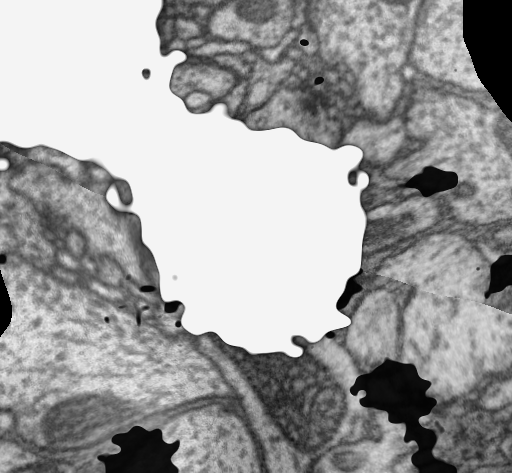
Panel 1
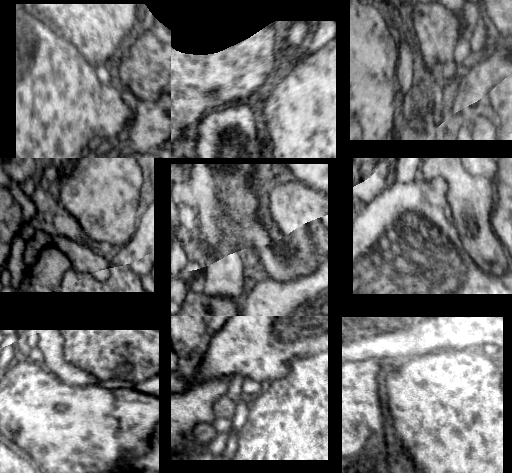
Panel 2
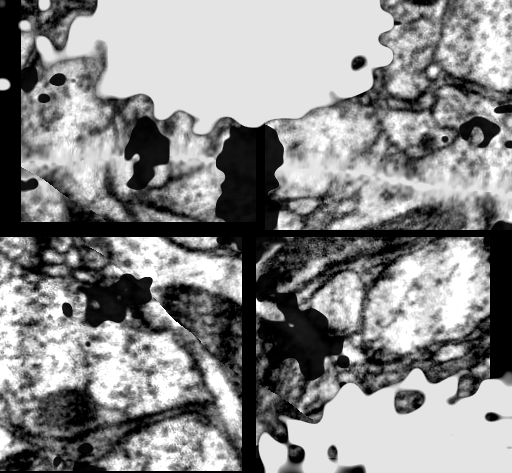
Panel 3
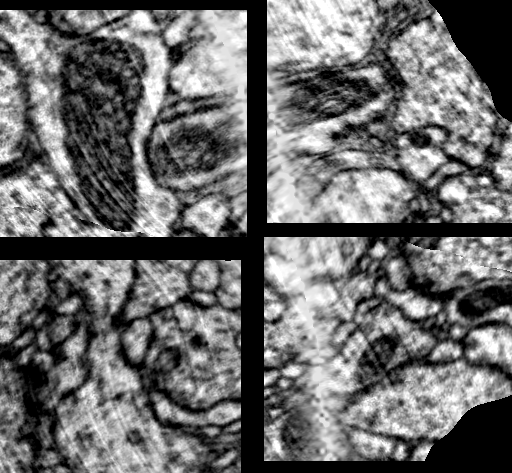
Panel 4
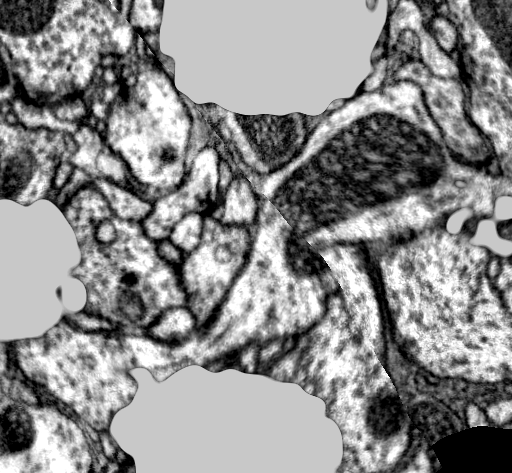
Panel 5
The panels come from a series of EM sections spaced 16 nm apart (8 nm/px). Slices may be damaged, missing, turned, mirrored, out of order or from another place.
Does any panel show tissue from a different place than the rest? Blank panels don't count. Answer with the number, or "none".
none

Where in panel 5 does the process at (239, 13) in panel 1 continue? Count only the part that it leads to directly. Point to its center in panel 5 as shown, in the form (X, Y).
(27, 160)

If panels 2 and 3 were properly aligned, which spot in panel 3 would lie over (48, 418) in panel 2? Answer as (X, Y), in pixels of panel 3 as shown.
(71, 73)

